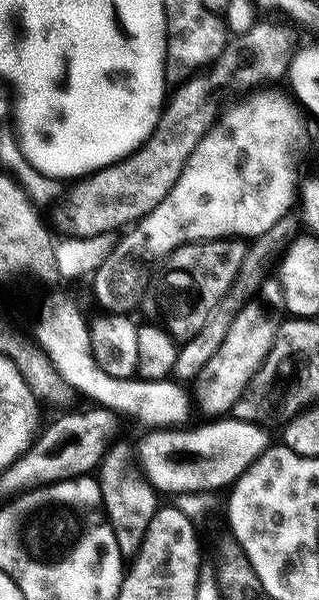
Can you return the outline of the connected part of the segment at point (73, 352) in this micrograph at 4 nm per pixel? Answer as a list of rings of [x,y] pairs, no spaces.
[[[69,315],[69,327],[65,327],[65,323],[61,323],[61,327],[49,327],[49,339],[45,339],[44,345],[40,348],[48,352],[49,359],[53,362],[54,369],[61,375],[62,381],[70,388],[74,387],[81,395],[86,395],[90,399],[90,404],[96,405],[98,408],[116,413],[118,415],[126,415],[129,419],[138,419],[145,429],[177,429],[182,426],[181,422],[189,415],[189,401],[191,405],[191,395],[184,391],[182,384],[169,379],[146,379],[142,378],[141,383],[137,383],[136,378],[120,379],[119,377],[111,377],[111,373],[104,371],[98,364],[97,358],[93,355],[95,340],[89,336],[89,326],[87,319],[73,319],[73,315]]]

